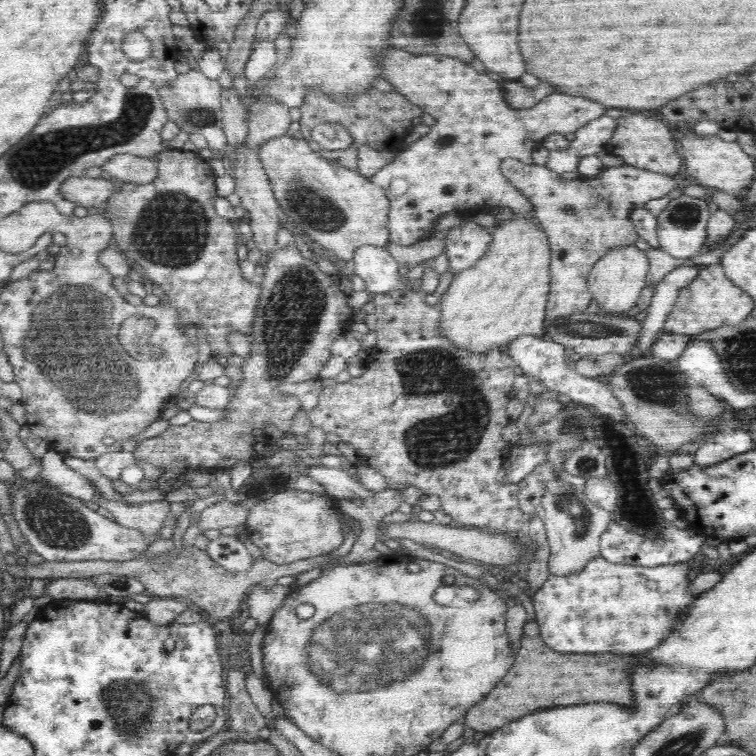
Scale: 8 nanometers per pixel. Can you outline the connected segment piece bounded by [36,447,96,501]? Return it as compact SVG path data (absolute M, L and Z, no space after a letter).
M49 447L41 458L41 471L36 476L37 480L74 498L83 501L93 500L96 486L88 478L68 468L64 462L65 457L66 455L61 451L55 451Z

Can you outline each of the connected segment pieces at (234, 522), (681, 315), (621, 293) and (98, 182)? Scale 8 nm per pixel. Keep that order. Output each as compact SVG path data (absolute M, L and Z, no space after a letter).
M222 500L206 507L197 518L197 524L205 531L220 530L226 526L243 529L247 519L248 509L241 505Z
M721 264L706 265L699 270L694 282L677 293L674 308L663 326L664 333L695 335L722 325L739 325L752 314L755 301L726 276Z
M639 238L632 246L610 248L598 262L595 262L587 276L587 284L589 294L596 300L600 309L620 315L636 306L649 273L649 258L645 253L649 249L651 246L648 242Z
M75 177L64 182L61 198L70 198L78 207L102 208L107 198L118 192L120 185L121 183L113 179Z

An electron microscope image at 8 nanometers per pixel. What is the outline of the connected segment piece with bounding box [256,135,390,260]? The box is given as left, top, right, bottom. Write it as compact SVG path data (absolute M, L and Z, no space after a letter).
M286 135L264 142L264 145L256 150L256 155L269 177L282 218L302 227L303 237L312 245L320 242L323 248L331 250L342 260L352 260L356 248L360 245L385 247L388 240L387 220L390 202L385 191L374 185L361 172L348 170L330 159L324 159L304 138L296 139Z

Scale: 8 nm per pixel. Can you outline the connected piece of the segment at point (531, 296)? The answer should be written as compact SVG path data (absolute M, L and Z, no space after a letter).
M514 216L513 220L501 222L496 230L490 232L493 236L490 248L471 267L453 276L450 287L444 292L437 306L440 310L438 333L458 349L479 354L507 346L509 341L514 341L518 336L545 337L543 322L551 281L549 271L551 250L548 236L540 227L540 222L533 217Z

